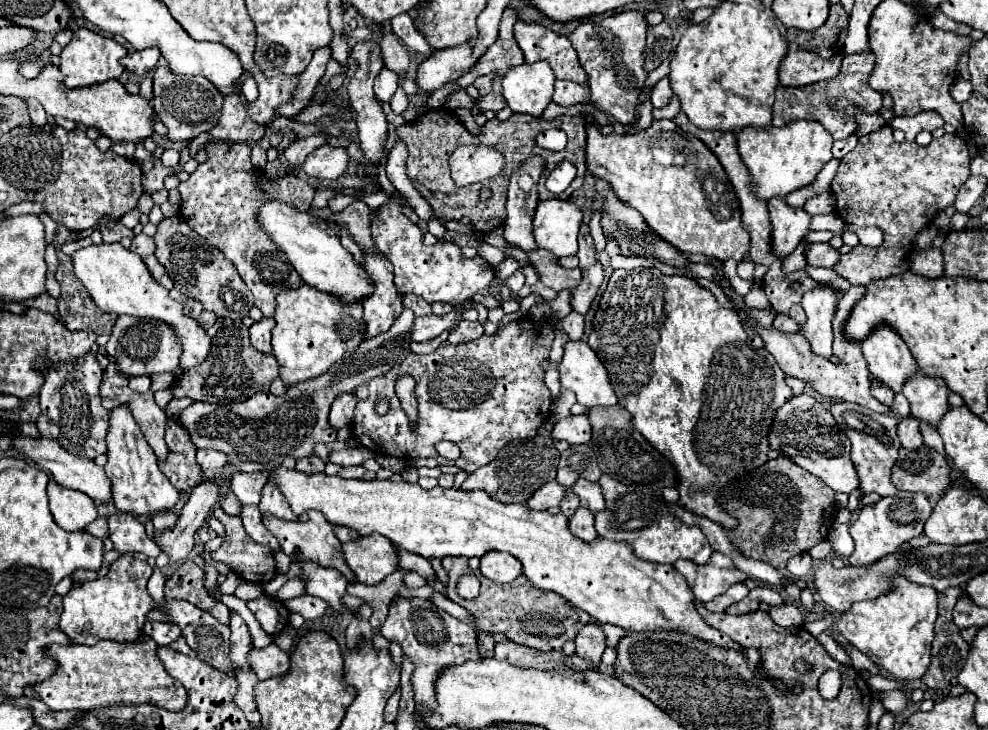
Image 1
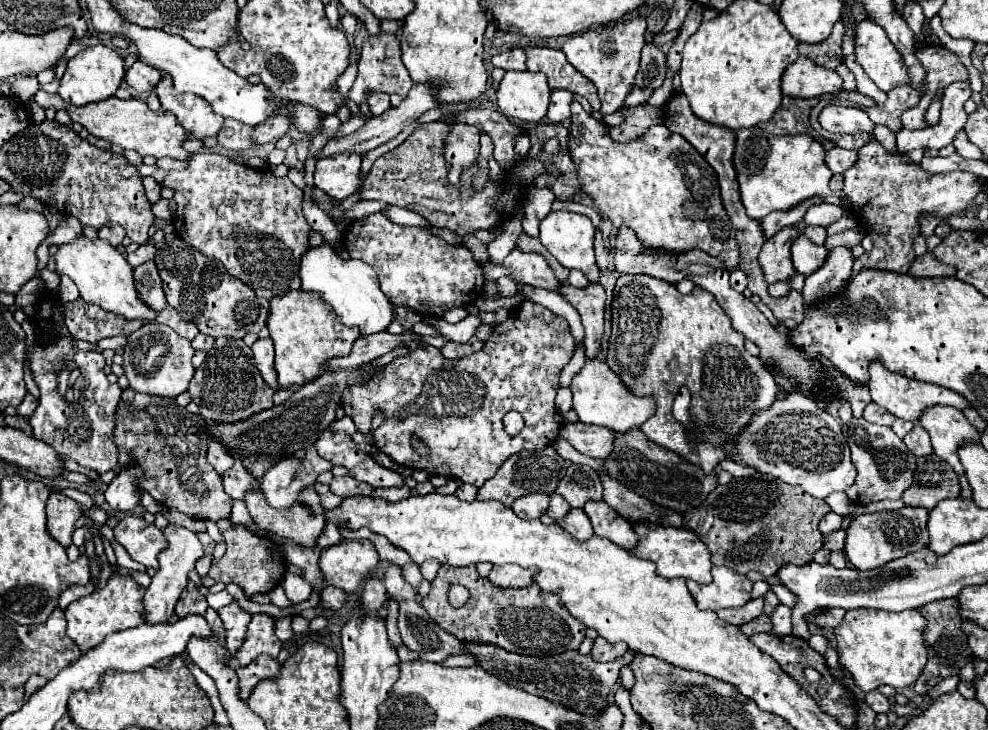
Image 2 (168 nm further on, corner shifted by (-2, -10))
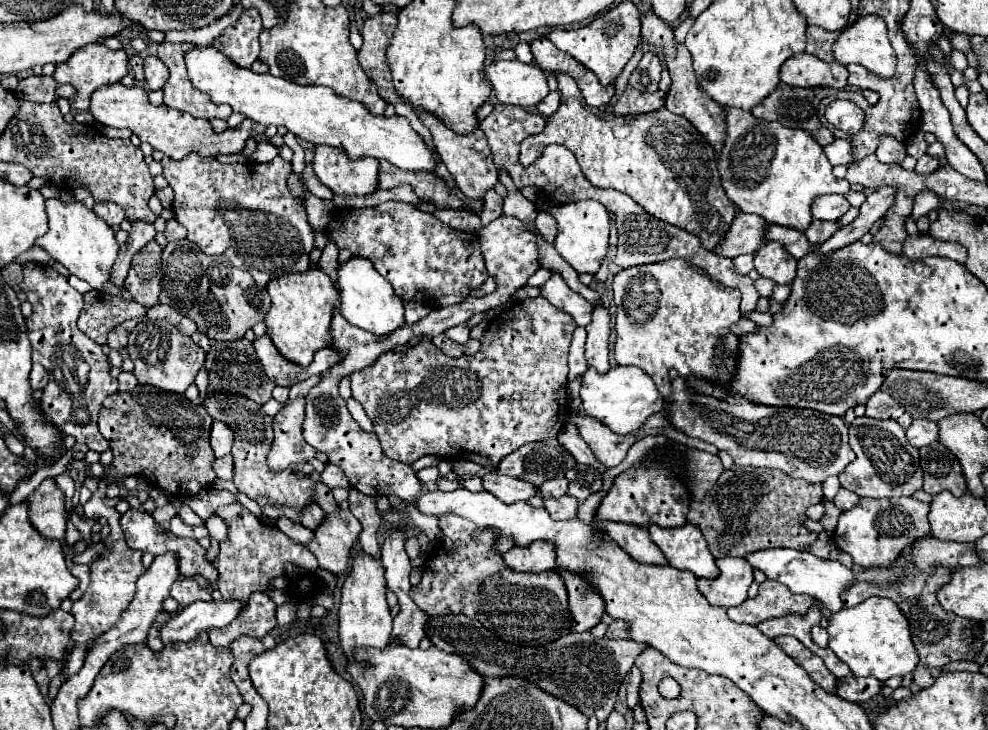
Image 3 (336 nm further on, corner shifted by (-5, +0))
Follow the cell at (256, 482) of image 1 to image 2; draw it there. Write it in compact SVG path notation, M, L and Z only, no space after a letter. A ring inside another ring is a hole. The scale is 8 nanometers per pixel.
M234 462L234 466L222 474L224 480L224 490L230 498L234 500L244 500L244 496L250 490L258 490L260 488L260 480L256 480L254 476L250 476L246 472L246 468L242 466L242 462Z

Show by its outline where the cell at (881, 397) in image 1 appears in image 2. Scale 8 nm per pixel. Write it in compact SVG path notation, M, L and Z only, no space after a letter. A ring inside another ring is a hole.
M870 402L870 404L866 406L866 410L864 410L864 418L866 418L868 422L874 422L874 424L892 426L892 422L894 422L896 416L894 416L892 412L886 412L886 408L882 408L882 406Z

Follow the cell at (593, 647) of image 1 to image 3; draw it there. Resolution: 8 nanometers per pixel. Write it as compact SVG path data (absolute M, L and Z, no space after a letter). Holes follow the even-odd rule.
M613 620L613 624L607 630L609 638L629 638L629 630L627 630L627 622L625 620Z

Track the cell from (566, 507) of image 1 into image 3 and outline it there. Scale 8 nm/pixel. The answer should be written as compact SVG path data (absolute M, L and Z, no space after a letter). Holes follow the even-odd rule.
M553 478L539 486L543 498L557 498L567 492L567 478Z

